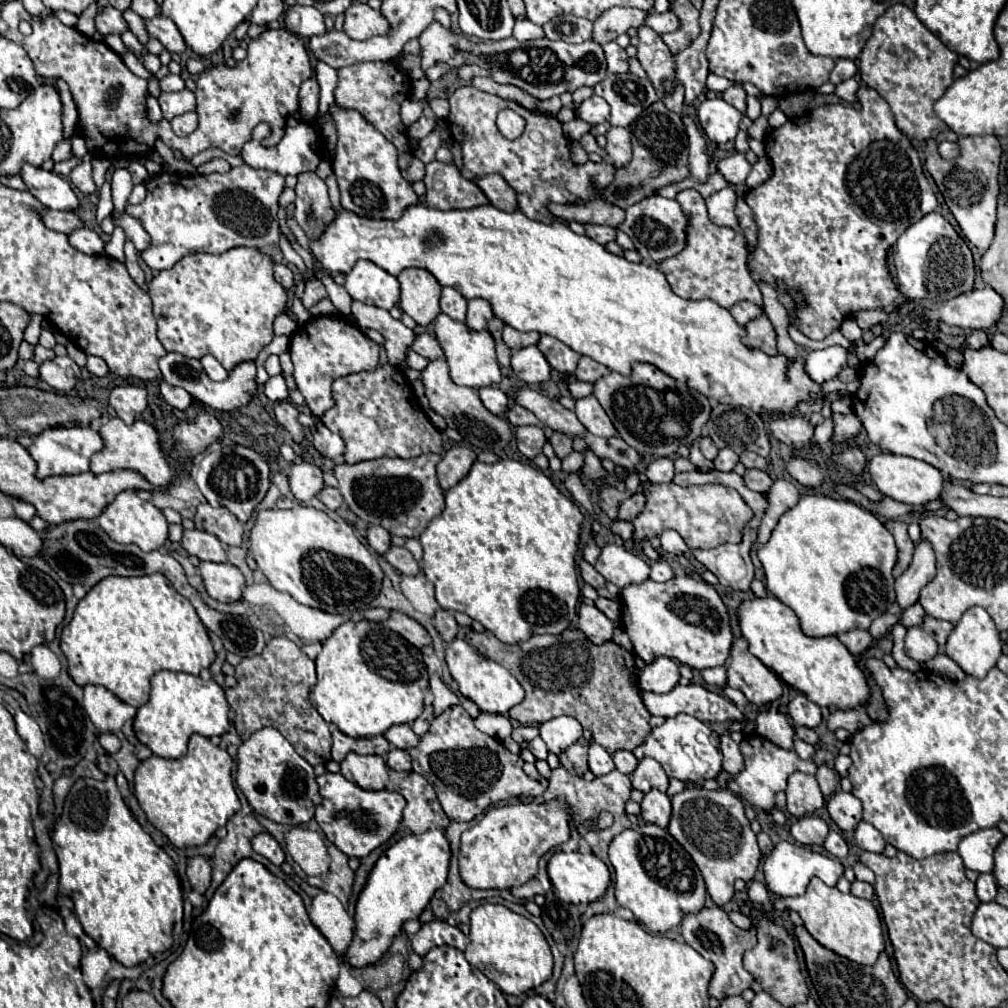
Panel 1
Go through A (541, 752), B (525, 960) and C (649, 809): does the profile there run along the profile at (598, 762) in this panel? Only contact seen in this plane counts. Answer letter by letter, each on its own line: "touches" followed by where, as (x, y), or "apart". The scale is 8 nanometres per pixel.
A: apart
B: apart
C: apart

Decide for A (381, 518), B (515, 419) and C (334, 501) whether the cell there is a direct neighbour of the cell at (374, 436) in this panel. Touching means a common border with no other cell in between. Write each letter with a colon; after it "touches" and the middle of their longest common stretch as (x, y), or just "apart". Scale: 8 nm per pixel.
A: touches (391, 457)
B: apart
C: apart

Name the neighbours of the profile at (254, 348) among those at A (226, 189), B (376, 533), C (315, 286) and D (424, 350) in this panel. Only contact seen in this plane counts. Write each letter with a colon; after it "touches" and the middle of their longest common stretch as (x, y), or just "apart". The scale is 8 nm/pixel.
A: touches (207, 252)
B: apart
C: apart
D: apart

